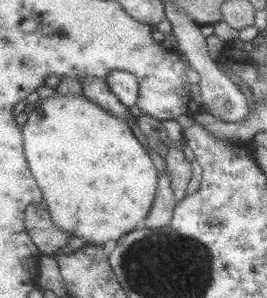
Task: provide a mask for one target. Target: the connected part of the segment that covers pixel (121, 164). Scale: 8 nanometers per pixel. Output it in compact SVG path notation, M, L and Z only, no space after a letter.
M58 93L40 100L40 105L28 113L21 129L31 173L40 187L53 223L60 230L78 236L85 243L104 246L108 241L118 242L128 232L143 225L154 202L159 173L148 149L136 139L126 121L121 121L84 96Z

